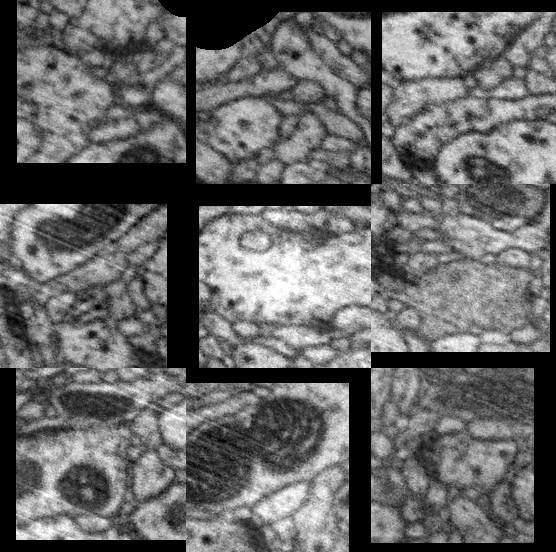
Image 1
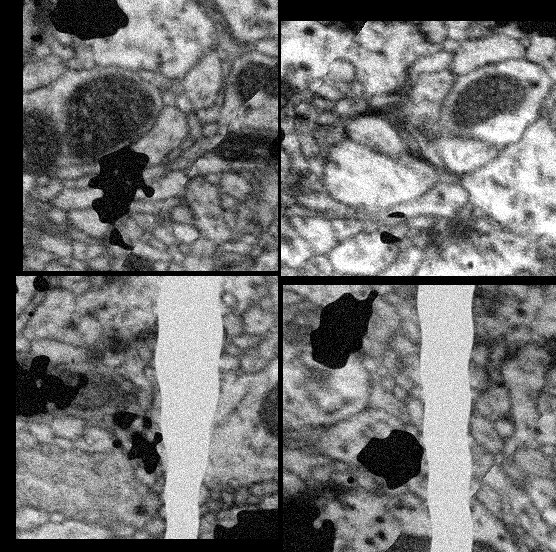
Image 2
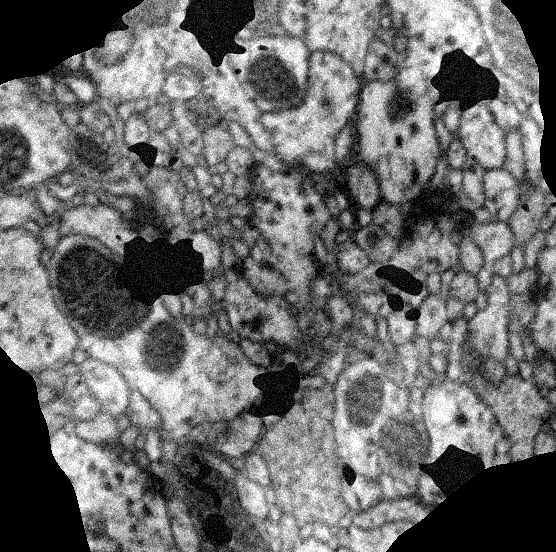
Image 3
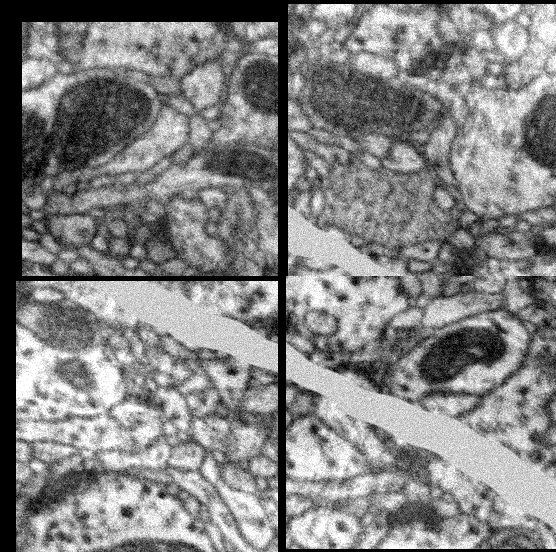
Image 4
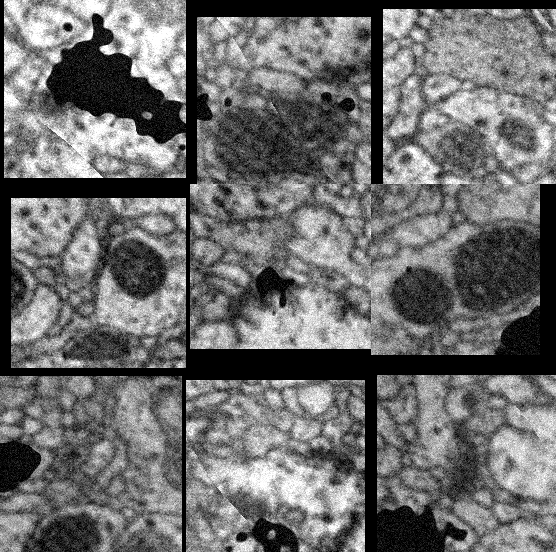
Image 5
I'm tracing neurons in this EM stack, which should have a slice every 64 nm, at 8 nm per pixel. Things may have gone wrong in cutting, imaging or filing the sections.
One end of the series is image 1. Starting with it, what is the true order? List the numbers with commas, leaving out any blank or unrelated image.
1, 4, 2, 5, 3

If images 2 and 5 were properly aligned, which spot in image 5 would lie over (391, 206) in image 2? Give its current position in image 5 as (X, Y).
(548, 491)

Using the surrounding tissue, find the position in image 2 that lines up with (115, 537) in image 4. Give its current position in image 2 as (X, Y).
(357, 548)

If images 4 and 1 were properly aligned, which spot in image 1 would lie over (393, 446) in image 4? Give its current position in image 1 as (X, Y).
(158, 114)

